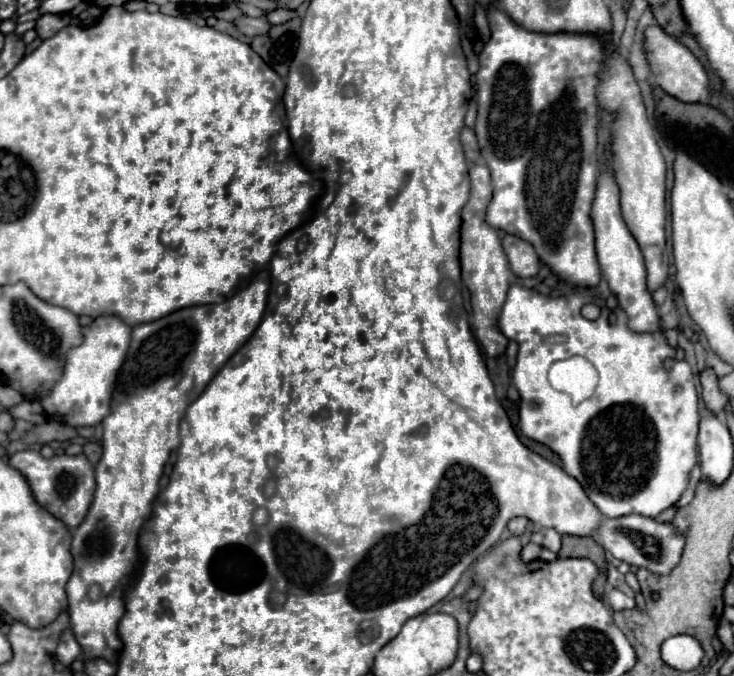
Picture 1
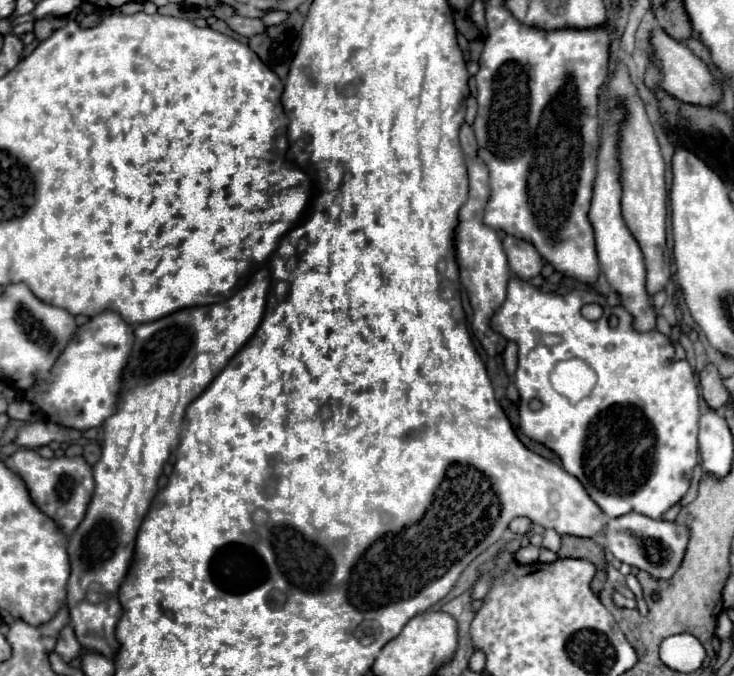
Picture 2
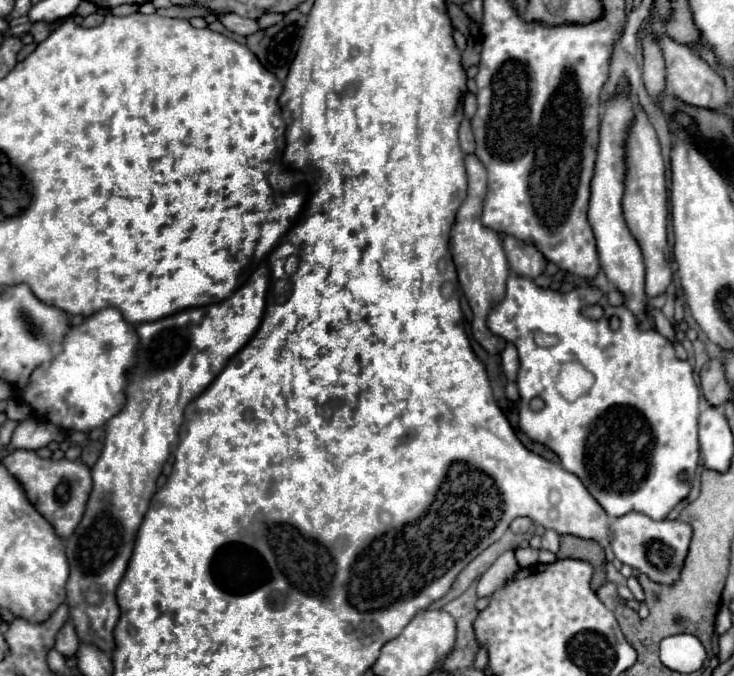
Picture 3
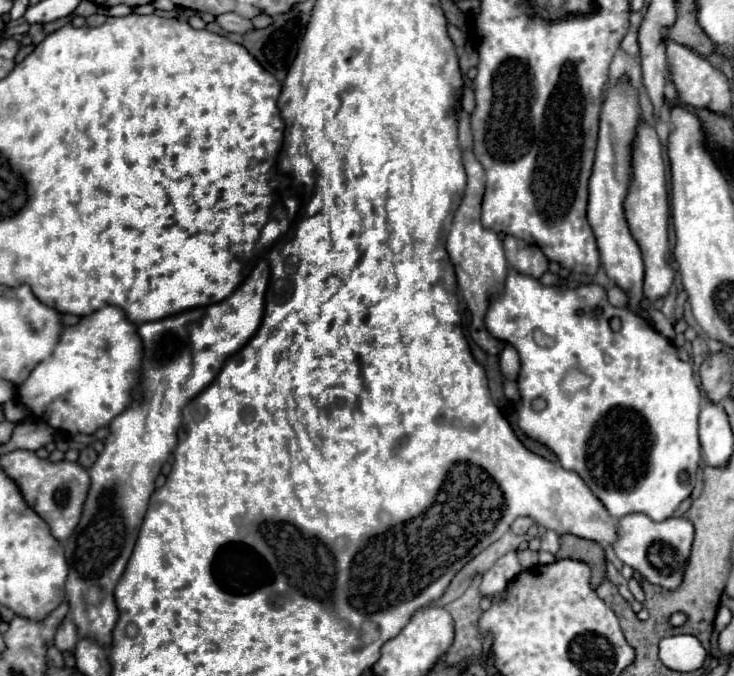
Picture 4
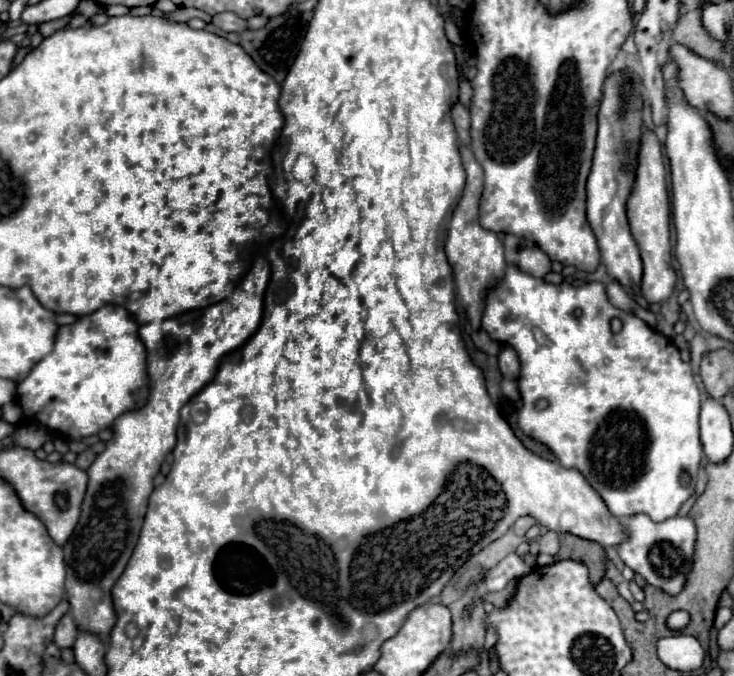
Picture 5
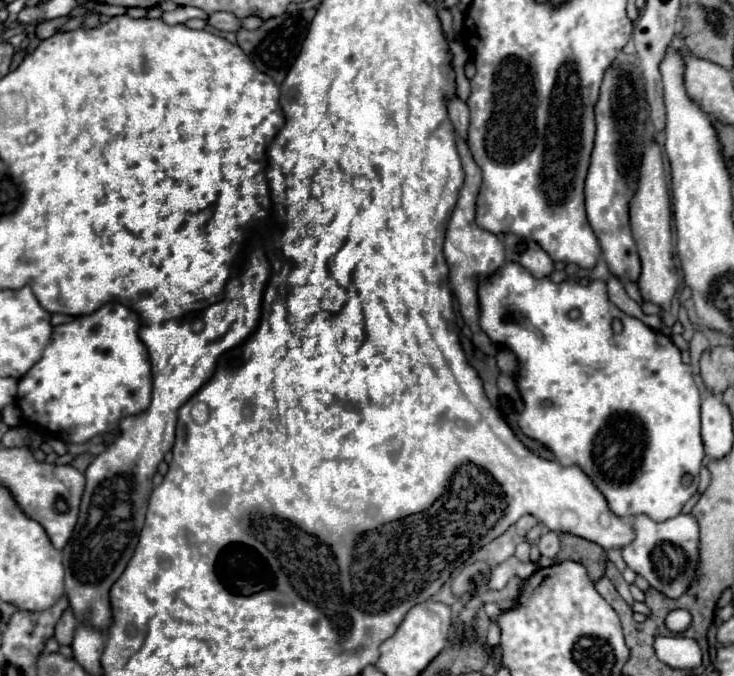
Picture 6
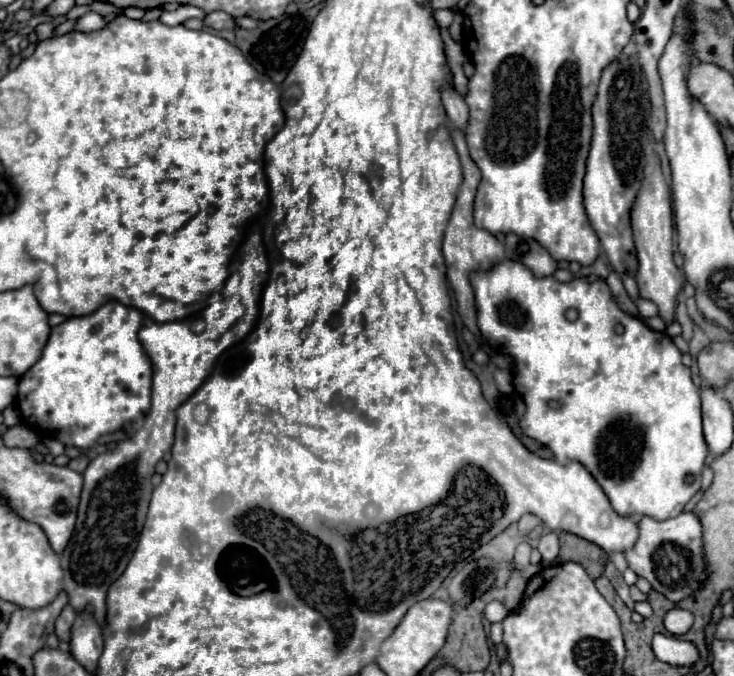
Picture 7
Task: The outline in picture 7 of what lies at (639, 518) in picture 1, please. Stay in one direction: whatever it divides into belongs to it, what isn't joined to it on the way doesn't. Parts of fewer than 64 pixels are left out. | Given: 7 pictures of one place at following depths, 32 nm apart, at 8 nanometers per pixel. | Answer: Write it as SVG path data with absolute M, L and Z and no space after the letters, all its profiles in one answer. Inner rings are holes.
M682 512L676 518L668 518L662 522L650 516L642 516L638 528L638 542L632 550L624 552L630 568L638 576L646 578L656 592L672 602L694 596L694 592L698 592L710 576L702 548L702 524L698 524L698 516L694 516L694 512Z

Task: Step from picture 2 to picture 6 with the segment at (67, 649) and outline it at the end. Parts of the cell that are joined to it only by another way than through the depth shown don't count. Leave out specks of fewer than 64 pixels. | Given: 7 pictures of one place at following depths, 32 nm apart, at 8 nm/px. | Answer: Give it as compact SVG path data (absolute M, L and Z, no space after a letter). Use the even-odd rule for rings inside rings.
M68 608L58 624L56 624L56 632L54 632L54 638L58 640L58 644L70 644L72 642L72 634L74 634L74 624L76 624L76 616L74 612Z

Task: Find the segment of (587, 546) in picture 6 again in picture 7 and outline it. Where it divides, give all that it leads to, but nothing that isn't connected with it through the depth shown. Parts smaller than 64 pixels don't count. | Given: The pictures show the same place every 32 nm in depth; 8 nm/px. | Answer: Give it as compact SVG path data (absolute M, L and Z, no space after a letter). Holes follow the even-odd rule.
M558 532L560 538L560 554L556 558L556 564L564 564L564 562L576 562L580 564L590 578L598 578L604 572L606 566L606 552L596 544L582 540L580 536L574 536L570 532Z

